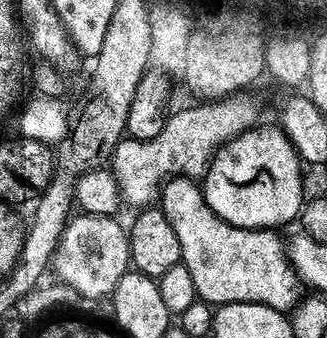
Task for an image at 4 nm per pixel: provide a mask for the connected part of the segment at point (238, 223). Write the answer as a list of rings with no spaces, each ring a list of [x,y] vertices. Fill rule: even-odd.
[[[262,125],[243,132],[218,148],[210,160],[210,169],[204,176],[206,203],[233,227],[249,231],[282,229],[285,223],[293,219],[295,222],[303,212],[303,164],[286,132],[274,127]]]

